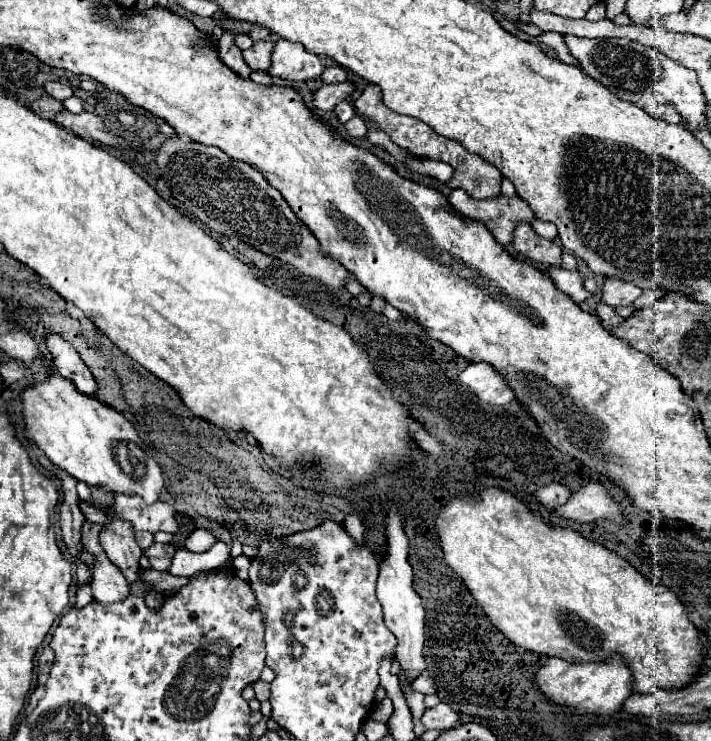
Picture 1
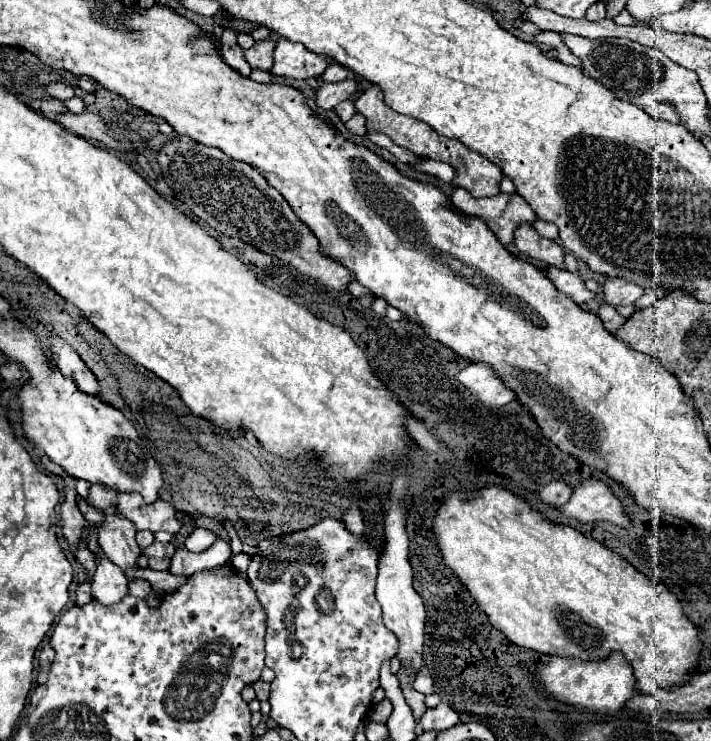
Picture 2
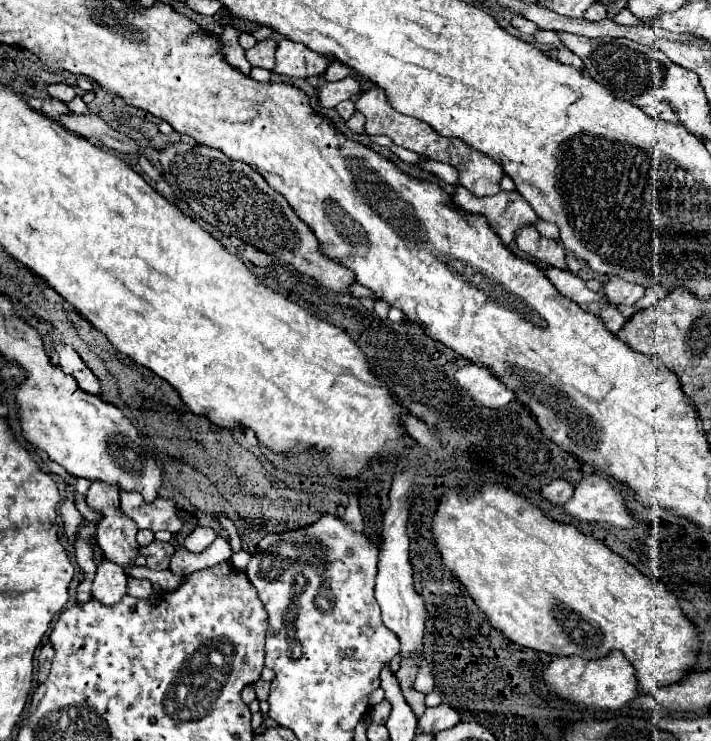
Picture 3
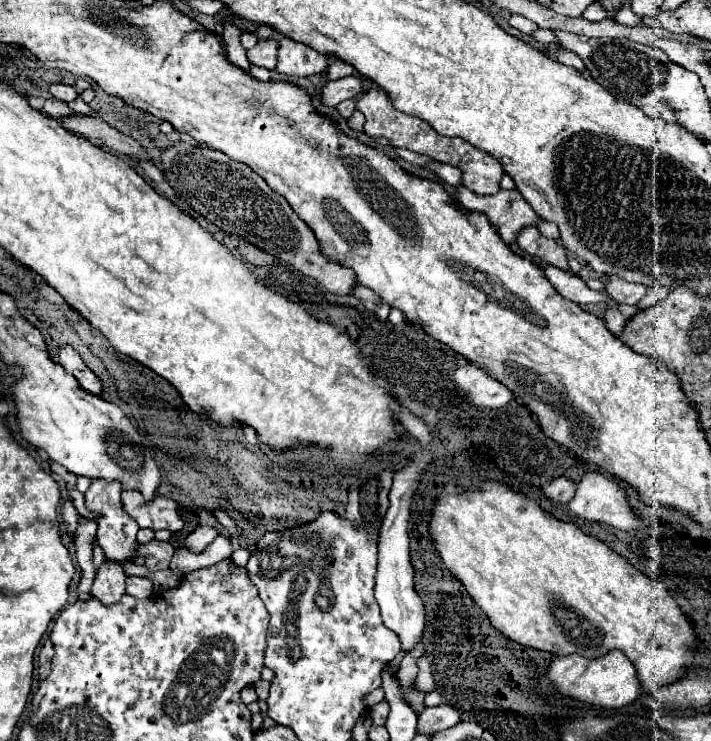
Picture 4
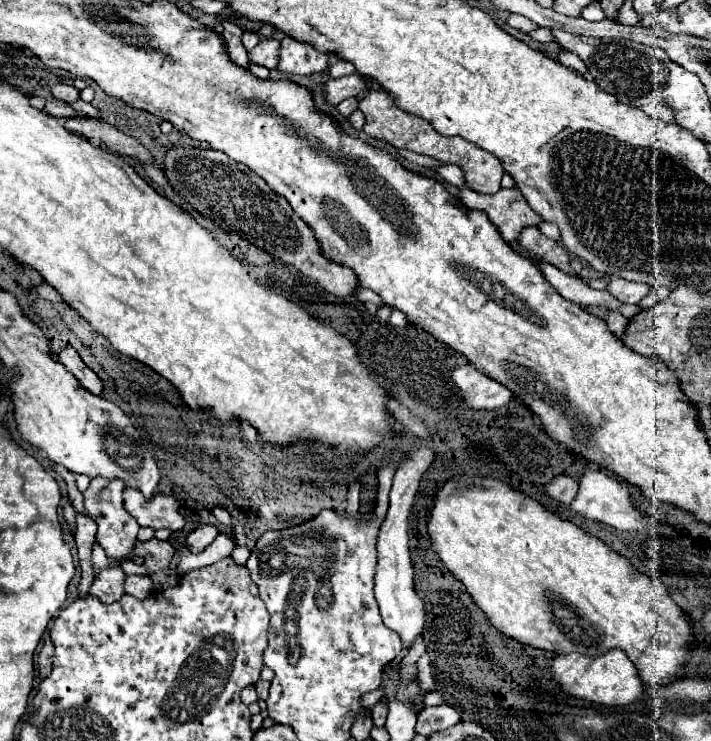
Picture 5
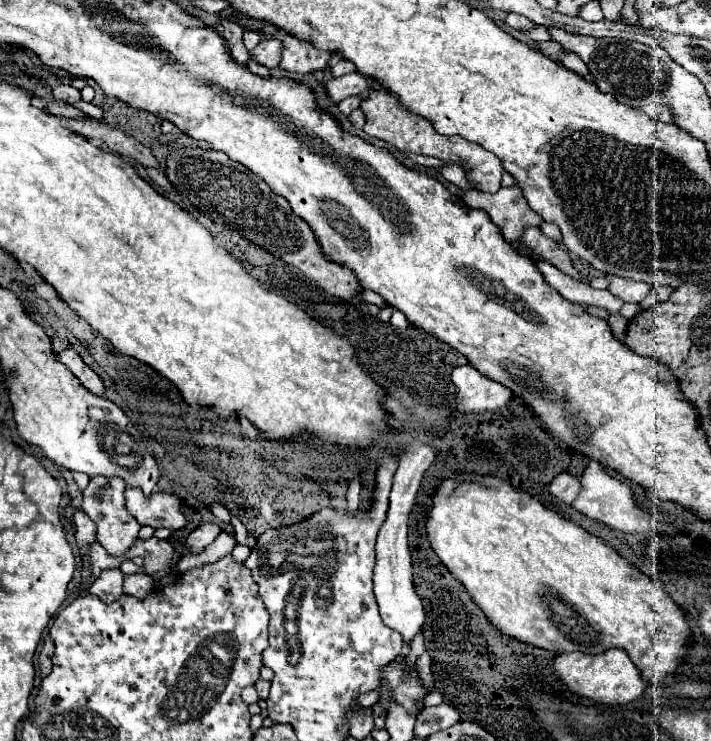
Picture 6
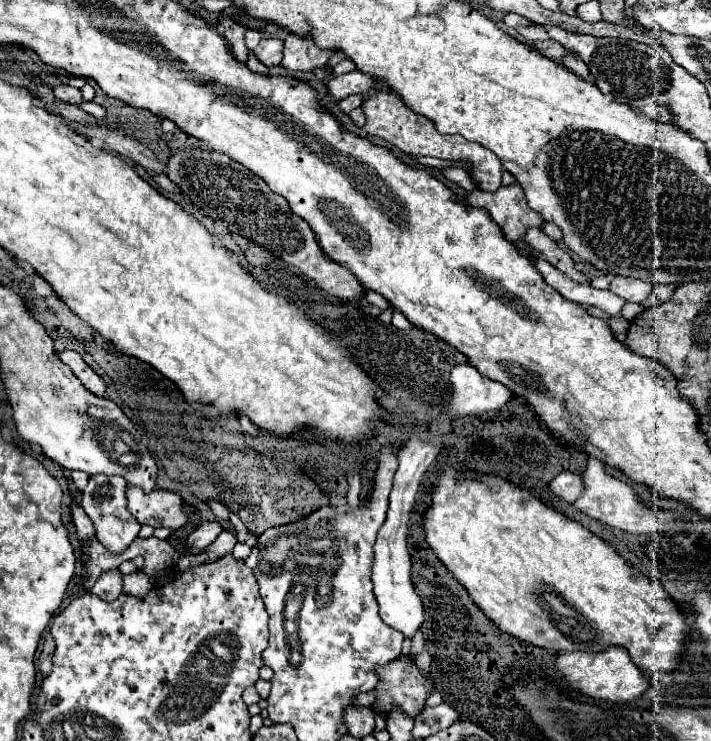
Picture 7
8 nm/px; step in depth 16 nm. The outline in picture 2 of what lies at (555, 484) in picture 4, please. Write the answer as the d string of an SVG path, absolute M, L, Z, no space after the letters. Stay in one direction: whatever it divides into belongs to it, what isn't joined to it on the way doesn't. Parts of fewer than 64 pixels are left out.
M552 482L548 486L542 486L538 490L538 498L548 504L548 506L560 506L560 504L566 504L568 498L572 494L572 488L564 482Z

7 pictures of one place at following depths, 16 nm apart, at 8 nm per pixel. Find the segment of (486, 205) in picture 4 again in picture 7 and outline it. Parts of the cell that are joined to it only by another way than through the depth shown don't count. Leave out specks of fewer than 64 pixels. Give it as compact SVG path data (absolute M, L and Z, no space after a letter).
M518 184L502 186L498 188L498 192L472 190L472 192L466 192L464 200L472 208L484 208L490 214L490 218L500 226L504 238L510 242L520 240L528 228L532 226L540 228L544 222L526 204L524 192Z

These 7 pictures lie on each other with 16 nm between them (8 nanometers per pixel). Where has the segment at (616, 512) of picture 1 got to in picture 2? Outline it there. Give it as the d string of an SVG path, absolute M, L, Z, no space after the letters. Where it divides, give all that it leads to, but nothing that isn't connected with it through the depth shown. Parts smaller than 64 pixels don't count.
M586 476L572 498L560 506L560 514L578 522L608 520L618 526L628 526L628 516L624 516L620 500L614 496L610 486L592 476Z

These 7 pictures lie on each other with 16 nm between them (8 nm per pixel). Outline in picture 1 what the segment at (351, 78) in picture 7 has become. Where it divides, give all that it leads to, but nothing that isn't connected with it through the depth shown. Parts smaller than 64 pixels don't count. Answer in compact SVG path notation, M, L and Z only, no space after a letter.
M342 82L342 84L324 84L318 92L314 92L312 102L318 110L332 112L334 106L342 100L346 100L354 90L352 82Z

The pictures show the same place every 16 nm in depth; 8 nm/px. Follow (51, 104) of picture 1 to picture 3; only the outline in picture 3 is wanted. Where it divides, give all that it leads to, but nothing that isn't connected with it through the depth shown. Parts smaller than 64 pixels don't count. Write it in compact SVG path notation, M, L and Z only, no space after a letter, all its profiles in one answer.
M46 98L44 104L42 104L42 114L48 116L48 118L58 118L60 114L66 114L66 112L70 112L66 108L66 104L64 102L58 102L56 98Z

